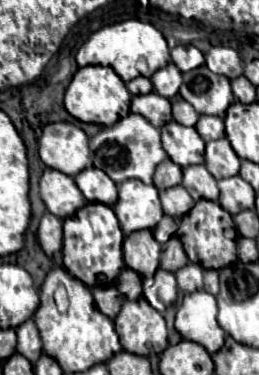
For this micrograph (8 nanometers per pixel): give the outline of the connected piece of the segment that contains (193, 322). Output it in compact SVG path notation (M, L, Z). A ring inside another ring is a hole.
M198 291L188 293L176 313L176 331L214 355L224 345L224 329L216 321L216 297Z

